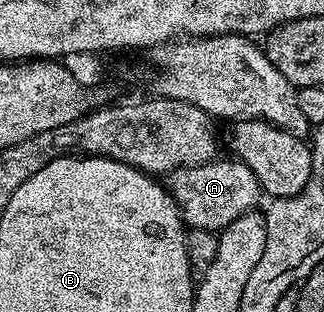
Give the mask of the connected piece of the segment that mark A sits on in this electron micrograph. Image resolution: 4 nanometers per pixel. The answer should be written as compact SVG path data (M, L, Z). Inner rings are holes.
M216 158L210 164L189 166L173 170L165 180L165 187L179 207L179 214L188 229L200 228L216 234L222 232L229 222L241 218L246 212L256 211L255 204L261 197L261 189L253 170L241 161Z

